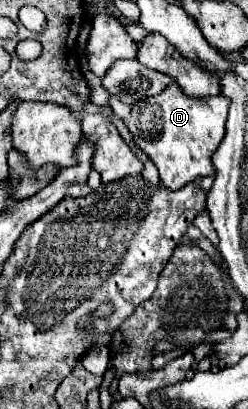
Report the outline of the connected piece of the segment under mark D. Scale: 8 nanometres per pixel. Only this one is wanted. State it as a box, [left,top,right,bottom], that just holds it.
[124,83,230,189]

